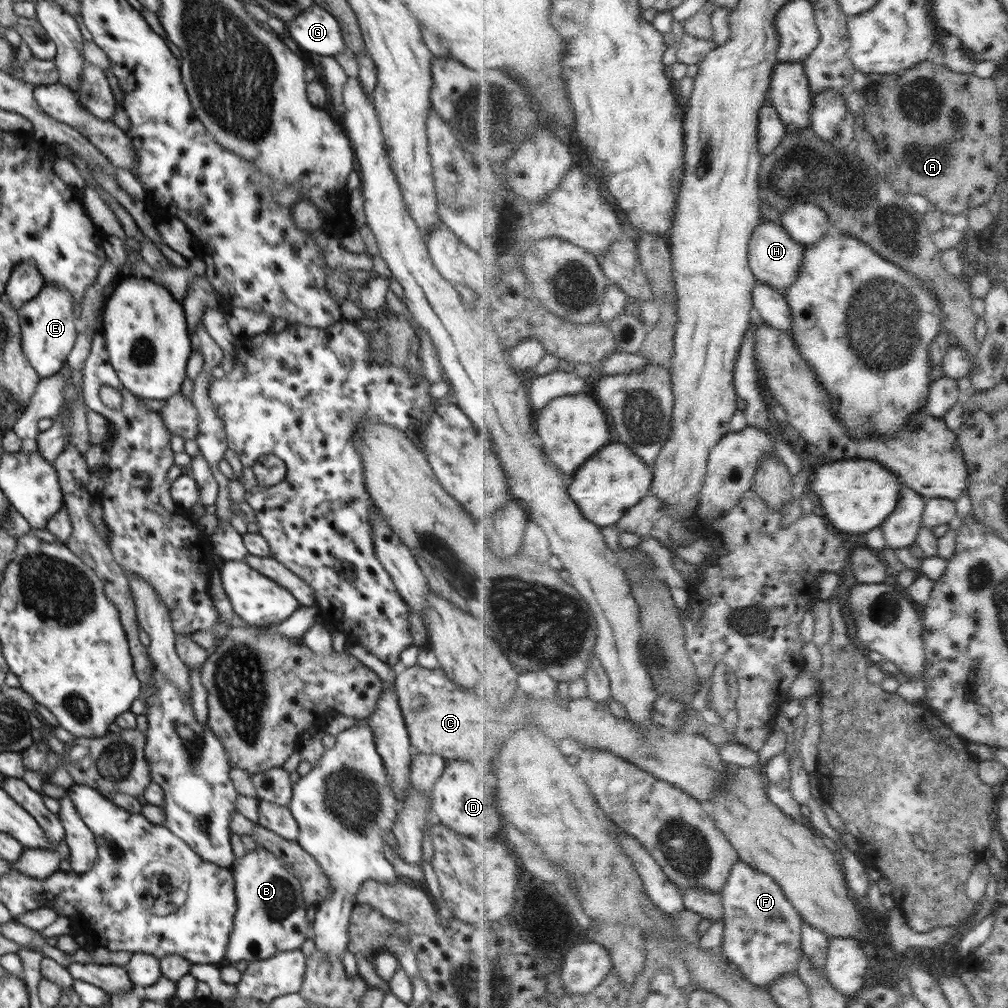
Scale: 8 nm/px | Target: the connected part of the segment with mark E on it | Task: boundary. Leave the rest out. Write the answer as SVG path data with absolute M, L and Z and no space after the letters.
M46 284L40 294L22 305L17 313L21 323L23 353L28 362L40 378L56 374L65 365L67 356L77 341L80 323L75 318L73 296L61 286Z

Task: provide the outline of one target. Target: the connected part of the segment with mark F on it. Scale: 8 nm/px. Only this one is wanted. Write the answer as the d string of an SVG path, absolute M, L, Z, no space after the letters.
M742 860L733 867L729 885L722 893L725 906L723 949L731 960L741 966L748 980L770 988L783 976L799 972L804 955L805 916L770 874Z

